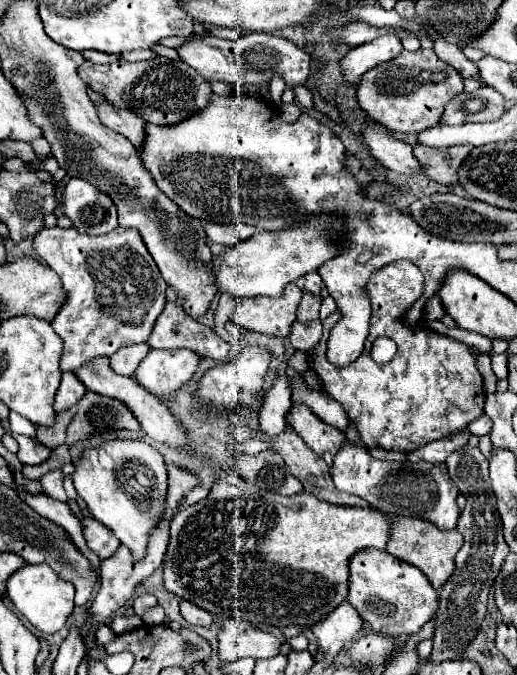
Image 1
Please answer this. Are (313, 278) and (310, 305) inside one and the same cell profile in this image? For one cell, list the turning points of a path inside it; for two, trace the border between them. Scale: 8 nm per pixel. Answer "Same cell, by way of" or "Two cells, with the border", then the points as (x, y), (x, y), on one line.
Two cells, with the border (305, 290), (312, 293), (312, 295), (316, 295), (316, 297), (321, 298)

